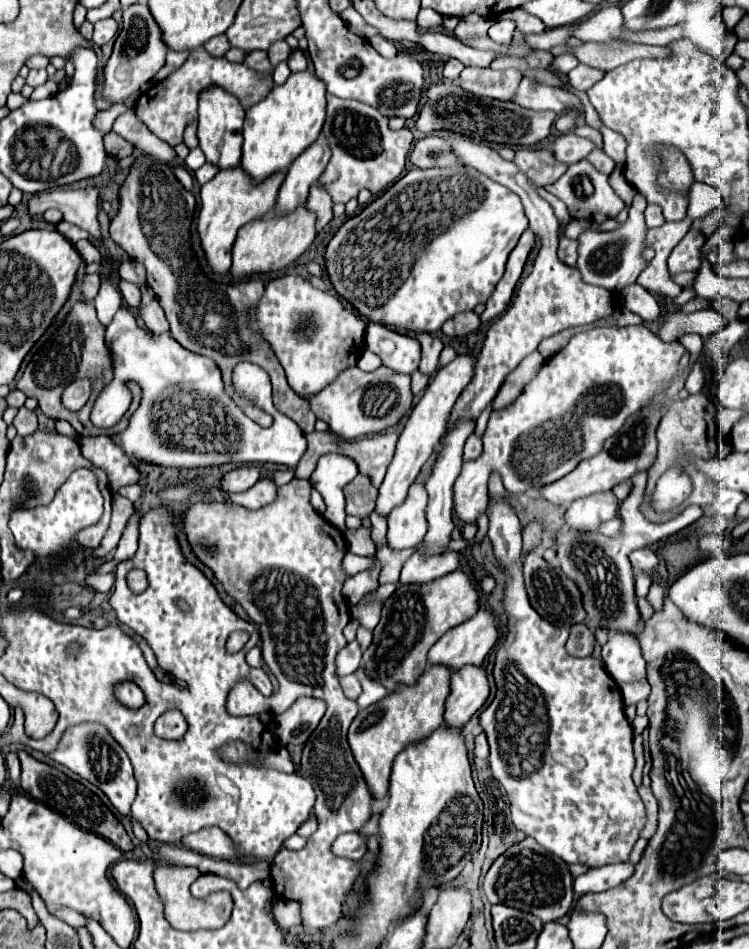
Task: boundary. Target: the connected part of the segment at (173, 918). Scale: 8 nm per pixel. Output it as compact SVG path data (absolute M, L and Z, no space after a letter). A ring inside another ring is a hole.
M159 865L159 869L155 869L155 887L157 893L163 901L165 907L165 915L167 921L181 931L193 931L193 929L219 929L221 925L227 923L227 919L231 917L231 909L233 909L233 899L229 897L229 893L213 893L209 895L205 901L203 899L195 899L189 893L191 883L201 875L199 869L195 867L173 867L173 865Z

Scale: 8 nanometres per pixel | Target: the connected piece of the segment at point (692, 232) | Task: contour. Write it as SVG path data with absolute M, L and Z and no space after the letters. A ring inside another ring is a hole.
M689 229L687 235L679 241L679 245L671 251L669 257L669 273L683 273L683 271L699 271L701 269L701 247L703 239L697 229Z

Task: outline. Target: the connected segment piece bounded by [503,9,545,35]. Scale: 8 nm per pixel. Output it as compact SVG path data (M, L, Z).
M521 9L507 11L503 17L513 19L513 21L517 23L517 29L519 29L521 33L525 33L525 35L529 35L529 33L543 33L543 31L545 31L545 25L543 25L543 21L541 21L539 17L533 17L533 15L529 15L529 13L523 13Z

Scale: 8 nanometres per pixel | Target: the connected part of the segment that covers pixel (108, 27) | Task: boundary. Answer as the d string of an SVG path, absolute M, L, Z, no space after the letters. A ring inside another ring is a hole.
M103 19L93 25L93 43L95 45L105 45L113 35L117 33L117 23L113 19Z

